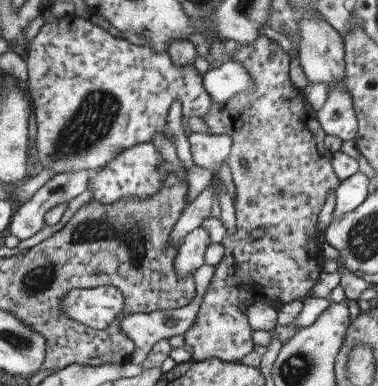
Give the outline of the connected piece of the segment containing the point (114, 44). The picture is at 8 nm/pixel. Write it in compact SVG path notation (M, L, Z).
M52 18L48 20L37 35L30 40L29 52L23 58L28 66L29 88L30 94L34 100L35 120L37 123L37 135L35 144L37 154L41 166L43 168L51 168L55 174L69 171L78 171L81 169L100 169L108 162L111 162L123 150L131 148L133 145L151 141L155 132L165 131L167 128L167 115L169 108L175 100L179 100L182 104L182 113L186 117L198 116L203 118L205 114L209 114L211 106L213 106L213 98L203 87L203 75L200 74L193 63L187 65L175 65L173 59L169 57L167 51L154 51L147 45L137 45L129 43L121 37L111 35L102 27L96 26L89 21L89 18Z

